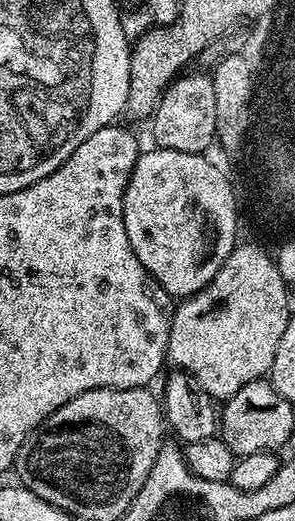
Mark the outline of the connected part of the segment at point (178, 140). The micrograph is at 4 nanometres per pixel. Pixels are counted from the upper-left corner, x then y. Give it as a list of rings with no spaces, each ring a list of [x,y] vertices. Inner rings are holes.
[[[181,73],[175,82],[168,85],[150,125],[159,149],[204,154],[207,146],[216,138],[218,100],[214,96],[213,79],[208,74],[188,73]]]

